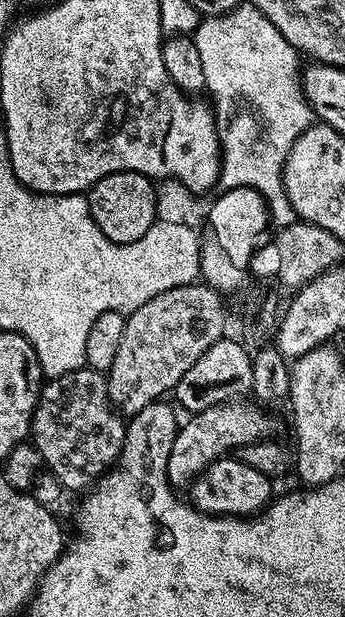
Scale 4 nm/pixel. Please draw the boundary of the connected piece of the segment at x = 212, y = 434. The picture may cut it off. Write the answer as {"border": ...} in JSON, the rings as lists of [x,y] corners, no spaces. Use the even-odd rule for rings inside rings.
{"border":[[[244,400],[226,401],[224,405],[207,407],[207,411],[199,411],[188,418],[189,422],[182,424],[175,435],[175,443],[171,443],[171,455],[167,459],[167,475],[169,484],[174,490],[192,486],[199,474],[213,461],[226,456],[230,451],[236,451],[242,445],[252,445],[274,436],[277,425],[268,417],[266,410],[260,404],[244,405]]]}

